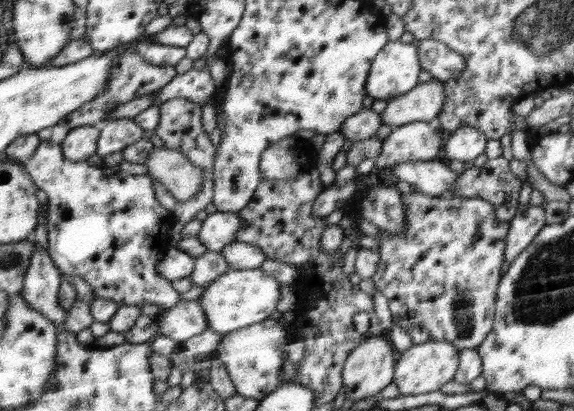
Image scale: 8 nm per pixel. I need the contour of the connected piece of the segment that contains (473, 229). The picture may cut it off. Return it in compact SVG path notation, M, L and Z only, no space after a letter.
M399 180L394 184L403 194L407 207L407 229L402 234L382 232L378 270L372 281L388 299L392 325L401 327L411 336L414 345L430 341L448 341L458 350L476 350L492 331L496 287L500 267L504 263L509 223L498 222L496 207L481 198L432 197L418 192L410 183Z

